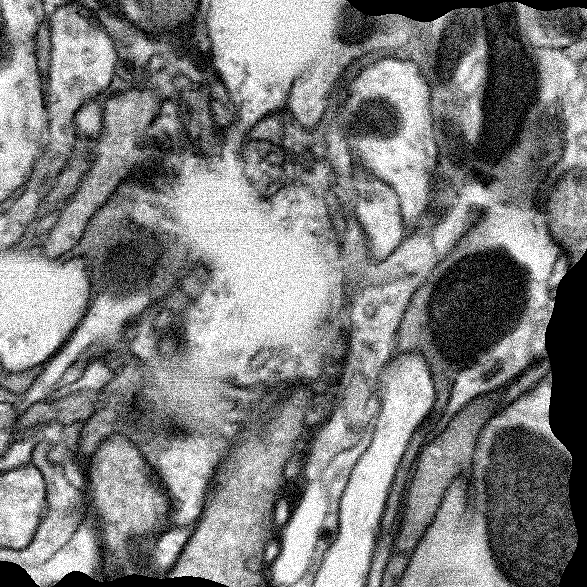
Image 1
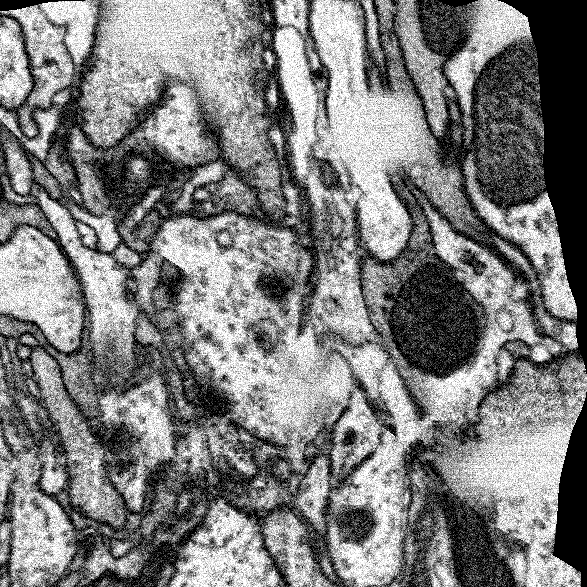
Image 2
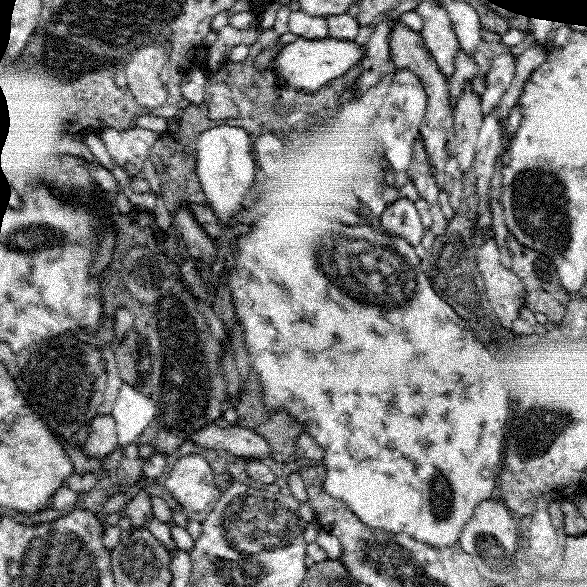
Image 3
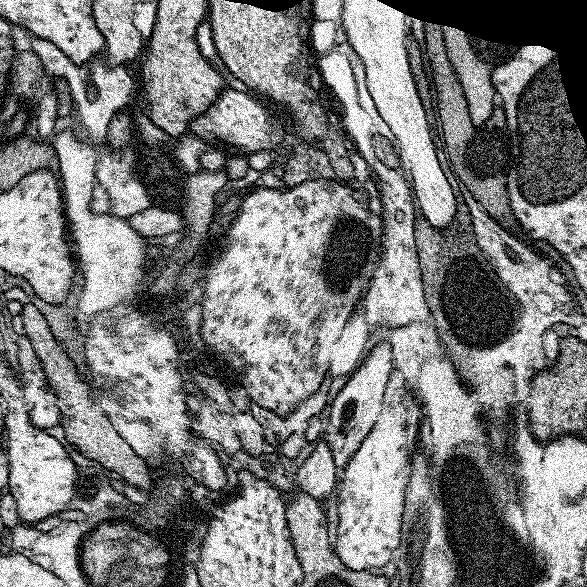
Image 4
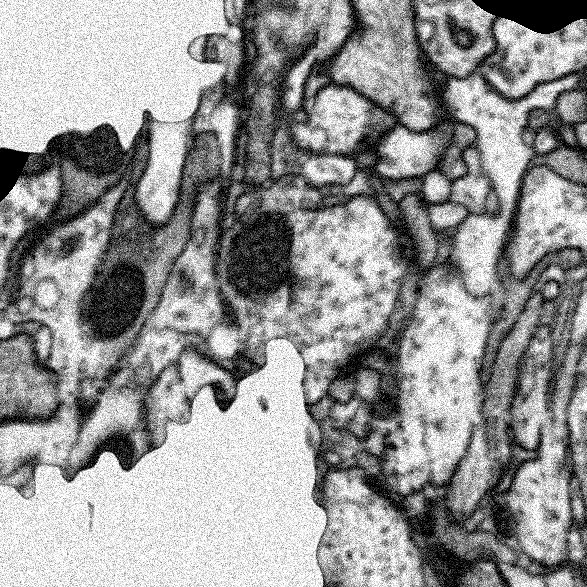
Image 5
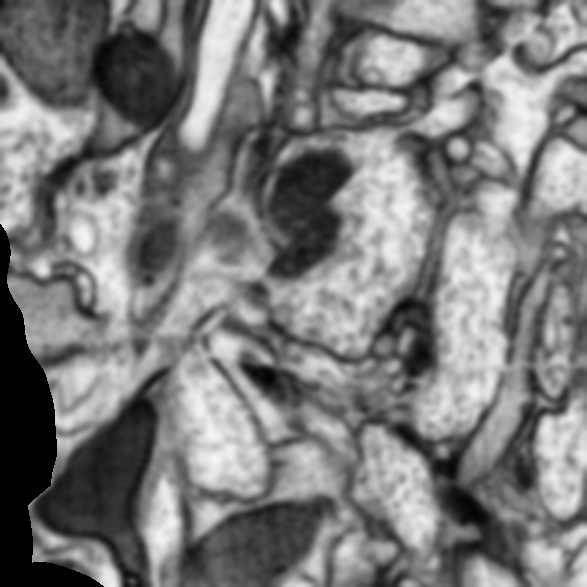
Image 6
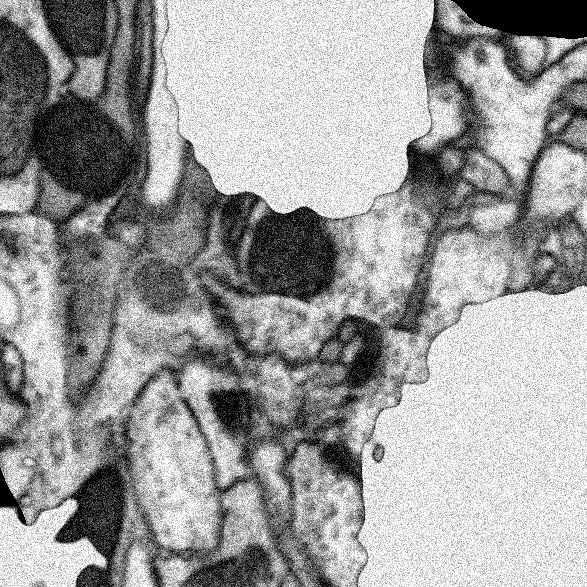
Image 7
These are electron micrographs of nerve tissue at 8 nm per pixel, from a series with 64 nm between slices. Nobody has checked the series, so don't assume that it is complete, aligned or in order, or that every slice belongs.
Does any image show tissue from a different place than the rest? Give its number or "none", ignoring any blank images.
3

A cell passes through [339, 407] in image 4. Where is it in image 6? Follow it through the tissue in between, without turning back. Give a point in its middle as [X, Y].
[247, 361]

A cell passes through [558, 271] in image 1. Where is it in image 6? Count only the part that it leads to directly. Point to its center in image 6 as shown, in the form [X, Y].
[84, 286]

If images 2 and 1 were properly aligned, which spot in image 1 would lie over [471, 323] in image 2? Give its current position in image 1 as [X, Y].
[508, 309]

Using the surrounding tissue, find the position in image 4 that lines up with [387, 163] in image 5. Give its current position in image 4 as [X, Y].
[216, 163]

